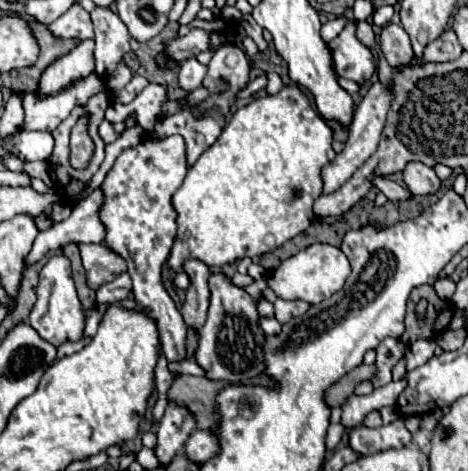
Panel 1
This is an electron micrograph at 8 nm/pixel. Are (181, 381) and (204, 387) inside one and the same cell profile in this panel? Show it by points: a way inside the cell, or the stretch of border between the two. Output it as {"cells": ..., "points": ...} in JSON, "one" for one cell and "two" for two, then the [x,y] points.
{"cells":"one","points":[[192,383]]}

